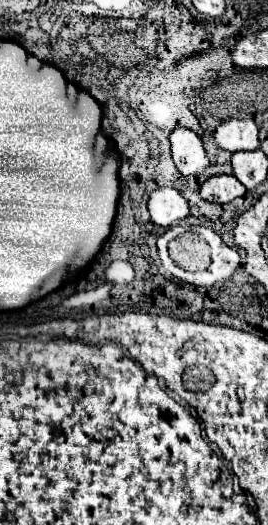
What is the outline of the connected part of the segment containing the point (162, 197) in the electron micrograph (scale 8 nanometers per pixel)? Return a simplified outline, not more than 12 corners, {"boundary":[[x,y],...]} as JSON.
{"boundary":[[175,188],[153,190],[147,200],[151,220],[163,228],[189,214]]}

